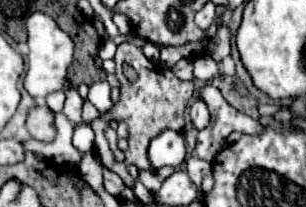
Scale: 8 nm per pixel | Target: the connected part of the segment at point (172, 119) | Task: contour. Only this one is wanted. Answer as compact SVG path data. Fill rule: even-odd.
M123 42L123 44L117 46L117 54L115 54L113 60L115 60L115 64L117 64L115 74L117 74L117 78L119 78L119 82L121 82L119 100L113 104L113 108L111 108L109 112L103 112L99 118L95 118L95 120L91 122L91 128L93 128L93 132L95 132L95 148L97 148L97 156L99 156L101 164L103 164L107 170L119 174L121 180L125 182L125 186L133 188L135 182L137 182L137 178L133 178L133 176L129 174L129 166L137 166L137 170L153 170L153 168L151 168L151 162L147 160L149 142L151 142L155 136L159 136L159 132L165 132L165 130L181 132L181 130L183 130L183 126L185 126L183 114L185 114L185 108L187 108L187 104L189 104L191 96L193 96L195 86L193 86L193 82L183 82L183 80L179 80L169 68L165 68L165 66L161 66L161 64L157 64L157 62L147 60L145 54L143 54L143 50L137 48L135 44L129 44L129 42ZM123 62L131 64L131 66L139 72L139 76L137 76L135 82L129 82L129 80L123 76L123 68L121 68ZM111 120L115 120L115 122L125 122L127 128L129 128L129 138L131 138L131 140L129 140L129 148L127 148L127 152L125 152L125 162L123 162L123 164L115 162L113 152L109 152L109 146L107 146L105 136L103 136L103 132L99 130L99 126L109 124Z

